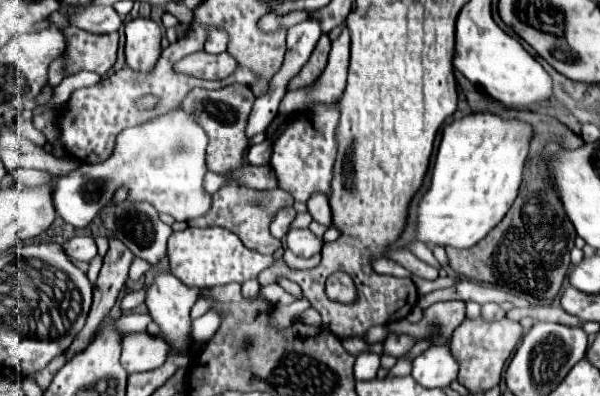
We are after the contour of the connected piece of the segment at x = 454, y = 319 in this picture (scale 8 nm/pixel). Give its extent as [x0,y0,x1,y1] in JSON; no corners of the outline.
[387,301,465,345]

